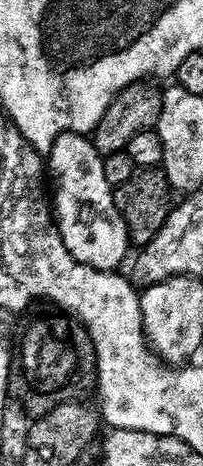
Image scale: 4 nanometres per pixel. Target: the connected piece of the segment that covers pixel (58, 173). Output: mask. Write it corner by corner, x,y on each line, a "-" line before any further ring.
65,132
54,139
48,153
48,172
54,175
52,219
72,258
93,268
114,270
132,245
114,201
114,189
108,178
104,178
102,157
94,148
93,139
81,132

